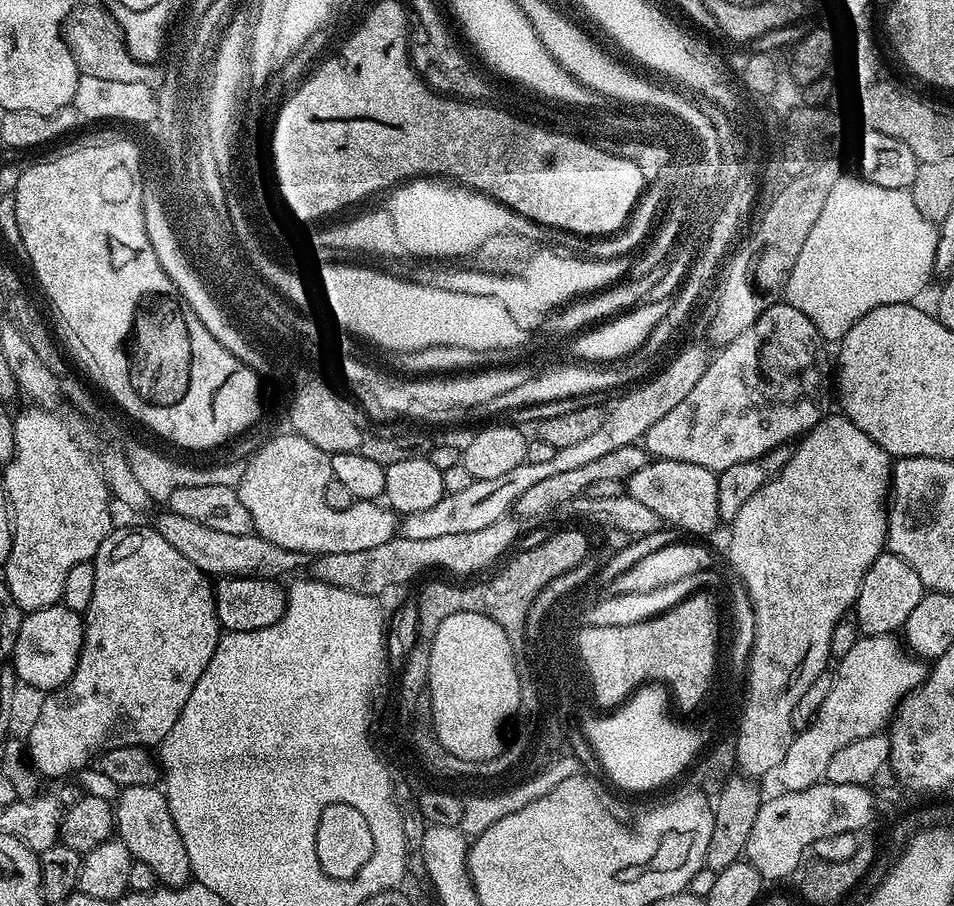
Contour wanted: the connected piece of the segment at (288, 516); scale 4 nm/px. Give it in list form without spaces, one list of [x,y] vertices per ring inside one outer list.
[[[287,434],[288,436],[276,436],[269,444],[264,444],[256,452],[253,460],[249,459],[245,466],[245,474],[241,478],[238,487],[240,497],[242,498],[242,506],[246,506],[246,511],[250,513],[252,526],[257,536],[266,538],[266,542],[274,542],[274,546],[286,546],[286,550],[298,550],[299,552],[307,552],[309,554],[351,554],[353,550],[374,550],[374,546],[382,546],[382,542],[390,542],[395,540],[398,535],[398,516],[391,508],[383,503],[375,500],[357,500],[348,509],[334,510],[326,504],[326,484],[332,478],[332,461],[329,453],[318,450],[318,446],[314,446],[314,442],[306,442],[306,438],[295,434]]]

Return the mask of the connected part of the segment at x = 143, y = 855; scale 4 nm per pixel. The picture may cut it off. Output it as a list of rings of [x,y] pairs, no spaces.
[[[130,786],[119,789],[119,796],[114,801],[116,810],[115,835],[130,850],[133,860],[146,862],[154,870],[157,881],[170,888],[183,888],[192,880],[190,858],[186,855],[186,845],[178,835],[178,826],[170,818],[170,806],[159,787]]]

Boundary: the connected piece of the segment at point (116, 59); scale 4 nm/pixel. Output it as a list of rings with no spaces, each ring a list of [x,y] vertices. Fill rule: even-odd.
[[[107,7],[80,8],[72,20],[64,19],[62,35],[81,74],[90,78],[106,78],[106,82],[153,83],[151,63],[140,63],[130,55],[124,45],[124,31]]]

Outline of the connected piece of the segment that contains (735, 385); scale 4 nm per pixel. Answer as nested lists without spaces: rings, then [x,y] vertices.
[[[787,302],[772,304],[754,322],[754,326],[750,326],[750,330],[742,330],[742,334],[738,334],[738,338],[734,338],[734,342],[730,342],[719,349],[712,356],[706,374],[702,374],[702,378],[698,378],[694,390],[690,390],[690,394],[686,394],[686,398],[682,398],[682,402],[678,402],[678,406],[674,406],[674,410],[670,410],[670,414],[658,418],[658,422],[654,422],[654,426],[650,426],[650,430],[642,441],[644,447],[648,450],[649,457],[677,460],[678,462],[694,462],[694,466],[706,466],[706,470],[719,474],[730,466],[738,466],[738,462],[757,460],[770,450],[791,445],[804,433],[809,432],[814,426],[818,426],[818,422],[822,422],[824,417],[833,411],[834,360],[833,357],[832,360],[828,357],[828,348],[829,345],[822,338],[822,334],[818,334],[818,326],[814,326],[814,322],[810,322],[810,318],[806,318],[806,314],[802,314],[802,310],[794,310],[794,306],[790,306]]]

